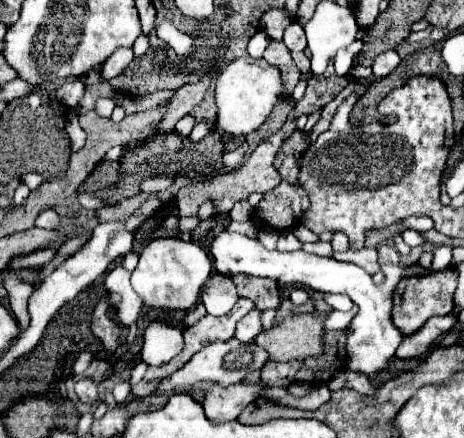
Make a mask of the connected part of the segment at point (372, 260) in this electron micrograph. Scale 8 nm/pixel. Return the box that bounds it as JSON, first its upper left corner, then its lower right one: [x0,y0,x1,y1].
[333,248,379,274]

